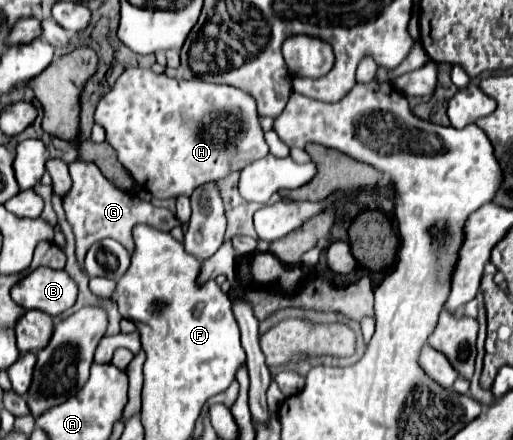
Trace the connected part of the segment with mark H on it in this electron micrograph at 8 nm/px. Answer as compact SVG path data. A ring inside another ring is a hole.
M128 68L114 88L100 100L94 118L96 124L104 126L106 140L118 152L122 166L130 172L136 184L148 190L154 198L190 196L196 186L220 182L230 172L238 172L242 166L268 154L254 98L244 90L226 84L176 80L166 74L154 74L146 68Z

